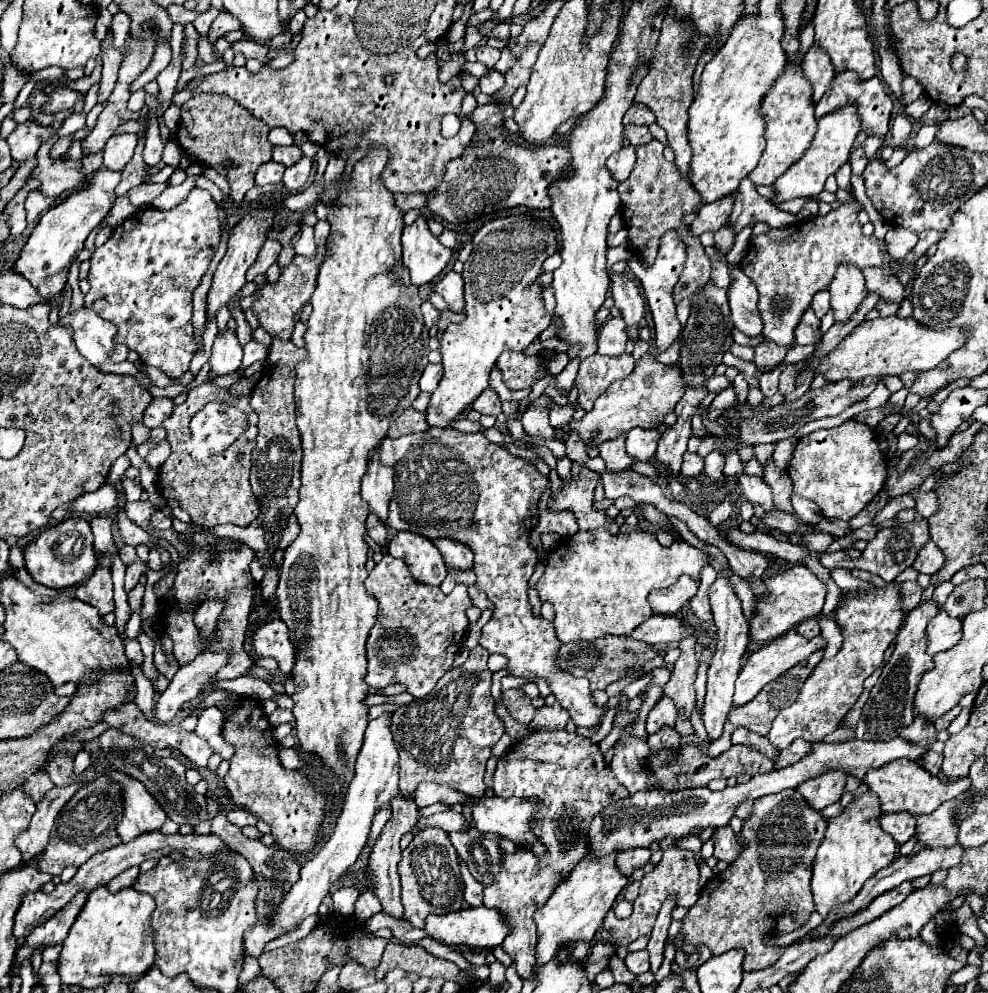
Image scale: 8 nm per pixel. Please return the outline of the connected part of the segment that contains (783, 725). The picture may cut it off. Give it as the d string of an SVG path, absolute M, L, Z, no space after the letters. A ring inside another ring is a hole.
M889 582L887 588L871 588L867 592L849 592L841 596L835 610L835 620L839 622L845 638L843 646L835 658L823 658L817 664L817 668L803 684L797 700L775 716L771 732L767 734L775 748L785 750L795 738L803 738L807 742L823 742L823 738L837 728L841 718L861 696L863 682L881 666L887 646L899 632L903 620L899 602L901 594L897 582Z

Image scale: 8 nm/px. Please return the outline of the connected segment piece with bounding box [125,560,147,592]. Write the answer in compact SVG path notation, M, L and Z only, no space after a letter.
M141 560L133 562L133 564L127 568L127 574L125 574L125 590L127 590L127 592L131 592L131 590L137 586L139 576L141 576L145 570L147 570L147 566L145 566Z

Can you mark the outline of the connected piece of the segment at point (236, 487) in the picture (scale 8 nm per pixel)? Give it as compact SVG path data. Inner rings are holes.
M201 384L197 388L189 390L189 398L185 404L177 406L173 416L169 416L163 422L163 428L167 430L167 442L171 444L171 456L163 462L157 476L157 488L163 498L175 498L179 506L191 516L195 524L201 524L205 528L215 528L217 524L237 524L237 526L249 526L259 516L259 502L257 496L251 492L249 484L249 470L253 466L253 450L255 450L255 438L257 438L257 416L249 406L249 396L235 396L227 388L219 388L215 384ZM221 400L229 406L237 406L247 412L249 418L249 430L225 452L213 454L207 460L193 460L189 454L189 422L195 412L199 412L205 404Z

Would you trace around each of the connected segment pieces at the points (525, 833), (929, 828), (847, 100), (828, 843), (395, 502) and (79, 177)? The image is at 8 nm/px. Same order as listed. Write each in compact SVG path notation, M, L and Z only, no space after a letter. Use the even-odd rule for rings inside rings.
M493 796L485 800L469 798L467 802L473 802L473 826L477 826L479 832L495 832L513 840L515 844L527 844L537 852L537 856L543 854L543 844L539 844L539 840L529 830L529 820L535 812L535 800L503 800Z
M967 794L951 802L943 802L933 814L917 816L917 846L913 854L919 854L923 848L949 848L957 844L957 826L955 826L955 808L967 800Z
M839 72L829 90L823 94L823 98L817 102L817 108L815 108L815 116L821 118L829 112L833 112L835 108L839 106L847 106L847 104L853 104L857 106L859 110L859 116L861 116L861 122L863 122L863 130L871 136L885 136L887 130L889 130L889 120L891 120L891 108L893 108L893 100L891 96L885 92L883 84L879 82L879 78L869 78L869 80L861 80L855 72Z
M875 792L857 794L849 806L843 808L839 816L833 816L827 820L825 836L821 846L817 848L817 856L813 860L813 876L811 876L811 890L813 890L813 902L815 910L821 916L827 916L831 908L837 902L847 902L857 896L857 892L863 888L863 884L879 870L885 868L895 860L897 844L895 840L883 832L879 826L879 800L875 798Z
M431 426L419 434L407 434L401 438L385 438L381 444L381 464L393 466L395 470L394 495L389 504L387 526L397 532L415 532L429 540L435 538L451 538L465 546L469 546L475 554L473 572L475 572L477 588L487 594L487 598L495 604L493 618L483 626L483 634L479 644L489 654L503 654L507 656L511 676L535 678L543 676L551 684L551 692L557 696L559 704L569 710L571 718L577 726L597 728L607 706L597 706L593 700L593 692L583 678L573 678L567 672L555 666L555 652L559 648L559 640L555 636L553 622L543 620L541 616L535 618L531 612L531 604L527 600L527 582L539 562L537 552L529 544L531 524L537 522L529 516L531 502L541 498L543 488L547 486L547 478L537 472L537 468L529 460L521 460L511 456L503 446L491 444L483 434L463 434L453 428L435 428ZM525 522L527 532L519 532L519 526Z
M51 136L49 140L45 140L39 148L39 166L33 170L33 176L37 176L41 180L41 192L45 196L59 196L63 192L69 190L77 190L83 184L87 184L91 180L91 174L85 174L81 170L81 160L67 160L67 162L53 162L49 156L51 146L55 144L57 136Z

